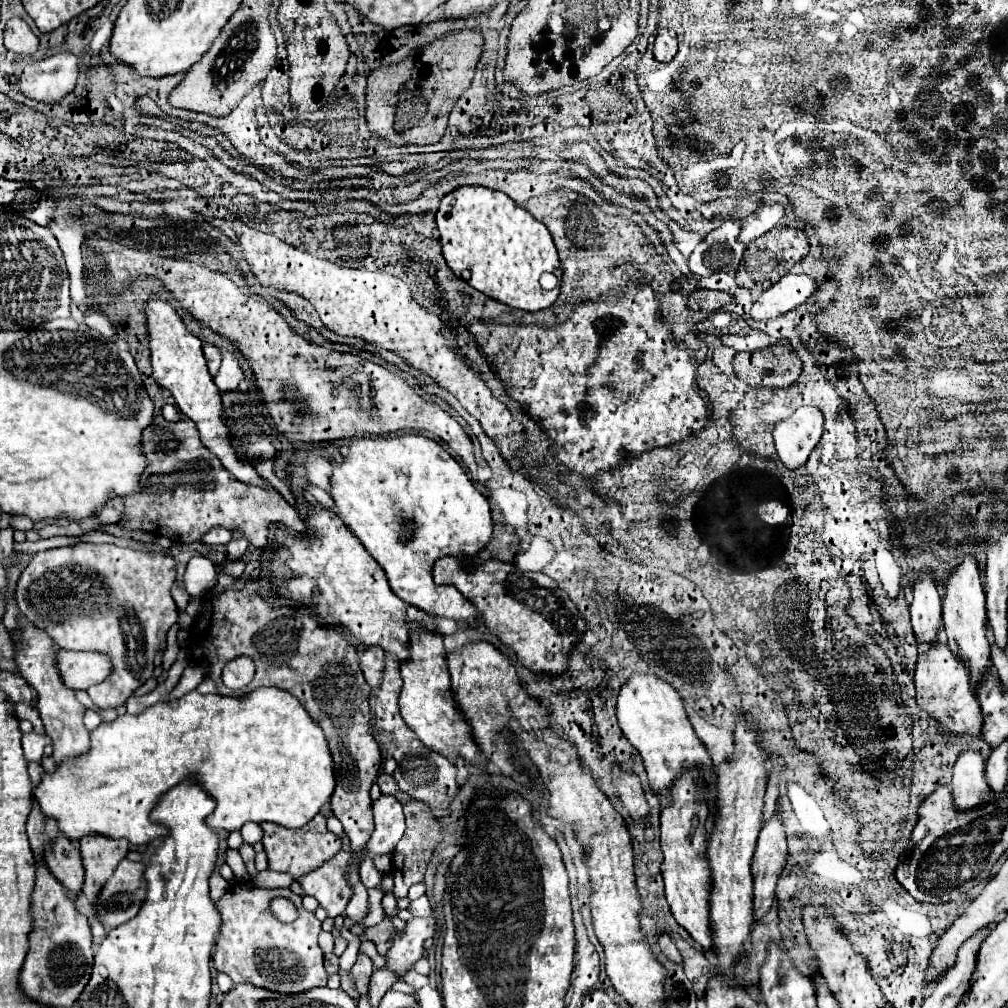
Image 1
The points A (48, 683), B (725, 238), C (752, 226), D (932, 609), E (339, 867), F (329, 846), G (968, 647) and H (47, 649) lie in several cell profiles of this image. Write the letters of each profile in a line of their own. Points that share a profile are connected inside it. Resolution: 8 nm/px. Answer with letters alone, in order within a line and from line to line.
A H
B
C
D
E
F
G

